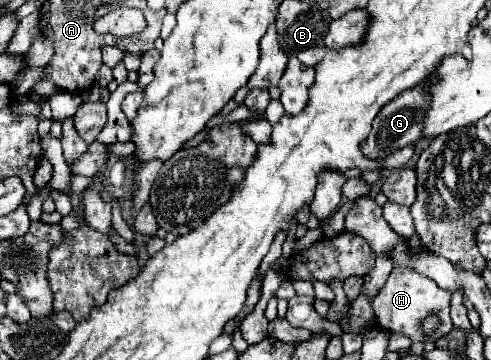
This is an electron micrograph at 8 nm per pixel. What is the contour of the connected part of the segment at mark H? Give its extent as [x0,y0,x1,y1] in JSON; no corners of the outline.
[371,266,453,342]

